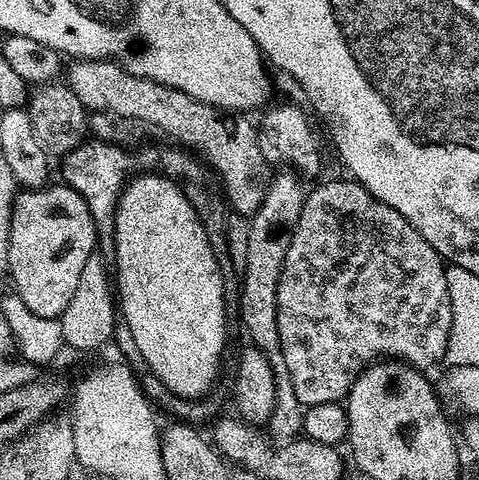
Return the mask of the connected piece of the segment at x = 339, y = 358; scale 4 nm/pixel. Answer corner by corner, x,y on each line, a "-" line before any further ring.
352,178
329,179
317,188
310,190
305,197
303,213
299,213
299,221
295,225
295,233
291,237
291,245
287,249
287,257
283,261
281,280
277,286
277,324
279,325
279,341
283,349
283,357
287,361
287,369
291,373
291,381
295,385
295,393
304,407
314,407
324,403
335,403
348,396
351,385
361,372
371,363
381,360
409,363
418,369
430,369
444,360
451,333
451,297
447,293
447,266
440,253
433,251
427,241
403,218
398,211
391,209
383,201
375,198
371,192

